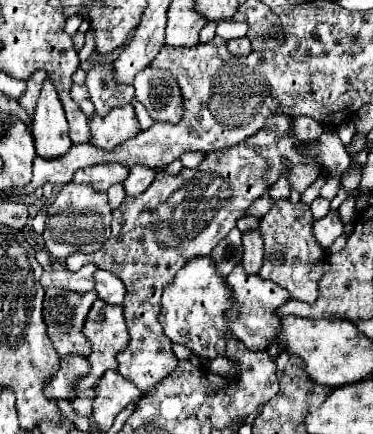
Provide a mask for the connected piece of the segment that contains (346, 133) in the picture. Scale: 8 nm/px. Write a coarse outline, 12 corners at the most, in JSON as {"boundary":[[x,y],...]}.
{"boundary":[[350,118],[338,126],[342,144],[350,146],[356,134]]}

